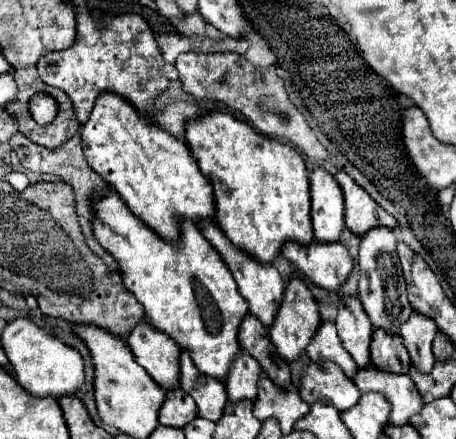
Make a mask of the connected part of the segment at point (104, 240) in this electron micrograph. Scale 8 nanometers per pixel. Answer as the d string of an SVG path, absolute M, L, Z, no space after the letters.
M111 191L103 201L95 203L93 231L95 231L97 241L109 253L113 253L113 257L117 259L117 263L121 267L123 283L137 297L137 301L145 307L147 321L157 331L161 331L161 333L169 335L171 339L175 339L175 343L181 349L187 349L191 353L191 359L193 359L195 367L203 375L215 377L221 383L225 383L225 379L229 375L229 369L231 369L231 365L237 357L237 351L241 351L237 335L239 335L239 327L245 319L245 313L249 313L249 311L247 311L247 301L241 297L229 267L225 265L221 255L217 255L215 247L189 221L183 223L181 241L177 245L165 243L163 239L157 237L157 233L147 229L147 225L143 225L143 221L137 215L133 215L129 211L129 207L117 197L115 191Z

